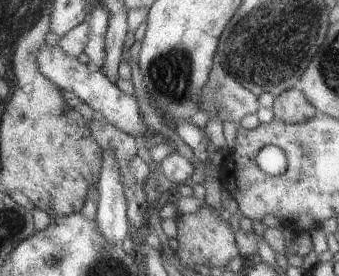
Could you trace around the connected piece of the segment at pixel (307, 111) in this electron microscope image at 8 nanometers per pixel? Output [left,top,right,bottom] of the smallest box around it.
[272,89,317,124]

